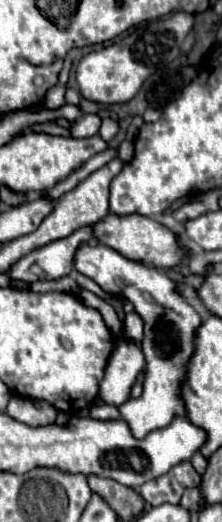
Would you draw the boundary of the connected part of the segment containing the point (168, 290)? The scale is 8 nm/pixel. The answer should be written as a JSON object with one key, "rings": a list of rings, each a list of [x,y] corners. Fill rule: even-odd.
{"rings":[[[82,244],[76,252],[76,270],[92,278],[106,294],[130,300],[134,304],[134,312],[144,322],[144,338],[140,342],[146,360],[142,396],[130,398],[118,408],[132,436],[144,438],[152,430],[166,428],[176,416],[186,416],[182,386],[186,382],[188,364],[196,350],[196,332],[202,324],[200,314],[186,302],[182,292],[162,270],[138,260],[130,260],[108,246],[98,244],[92,248]]]}

